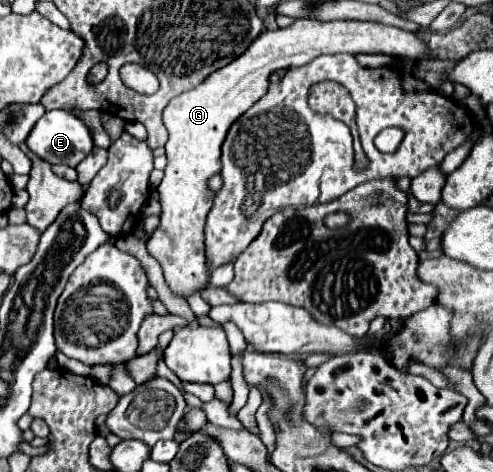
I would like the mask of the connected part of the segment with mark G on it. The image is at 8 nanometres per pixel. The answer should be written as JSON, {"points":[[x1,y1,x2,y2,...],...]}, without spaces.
{"points":[[300,18,288,28,278,28,274,32,264,30,250,48,238,56,228,66,210,74,200,86,188,90,170,100,164,108,164,124,170,134,166,142,168,166,164,178,158,186,162,218,160,226,152,232,146,248,154,256,162,270,168,288,186,298,196,290,204,290,210,282,210,266,206,260,204,226,206,216,212,208,214,192,208,190,206,178,218,174,220,170,220,146,232,122,242,116,258,98,268,90,268,76,280,68,294,68,312,62,320,54,360,54,360,52,382,52,392,56,408,56,414,60,424,60,428,48,414,32,400,28,376,24,376,22,356,22,356,20,310,20]]}

